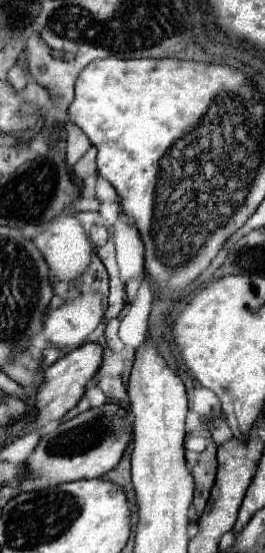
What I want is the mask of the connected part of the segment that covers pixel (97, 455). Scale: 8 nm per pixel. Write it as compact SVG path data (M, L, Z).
M106 402L104 406L90 408L66 422L60 422L52 432L40 438L40 444L26 460L28 478L20 482L20 490L36 490L46 488L50 484L84 480L84 478L98 478L112 470L126 446L132 440L132 424L128 418L128 410L116 402Z

